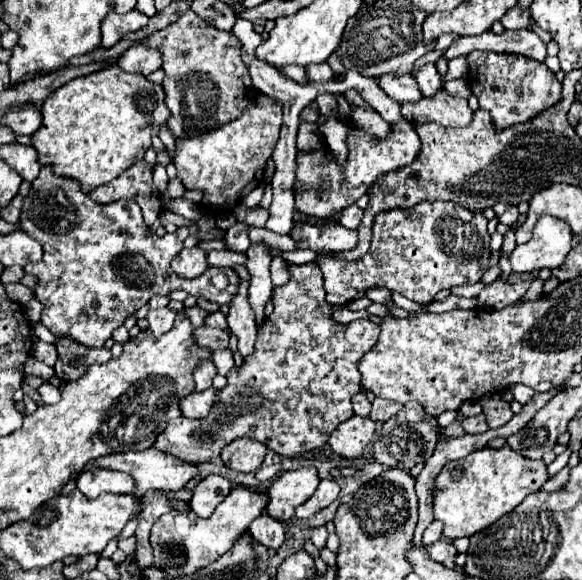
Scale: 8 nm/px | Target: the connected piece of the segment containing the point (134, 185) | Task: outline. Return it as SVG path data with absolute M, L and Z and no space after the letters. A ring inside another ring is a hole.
M137 160L119 178L95 188L89 196L97 204L115 202L119 198L135 200L143 210L143 220L147 226L151 226L163 210L161 194L153 186L153 166L149 166L145 160Z

